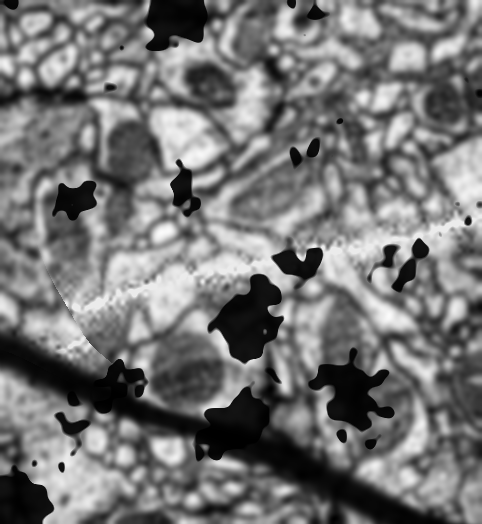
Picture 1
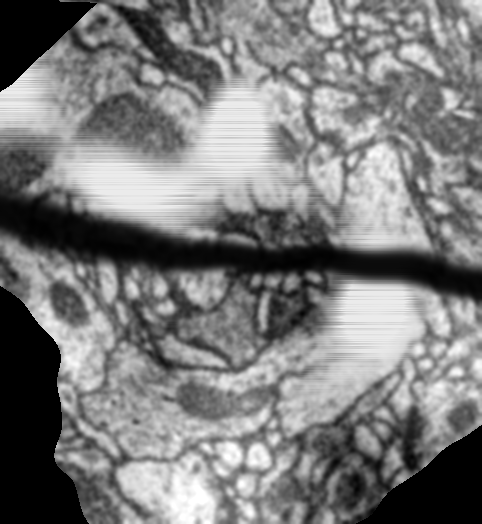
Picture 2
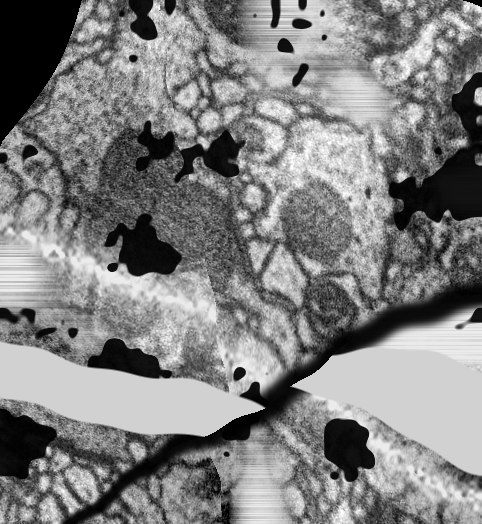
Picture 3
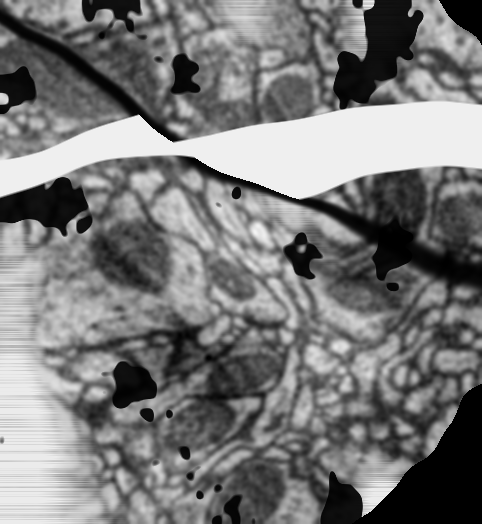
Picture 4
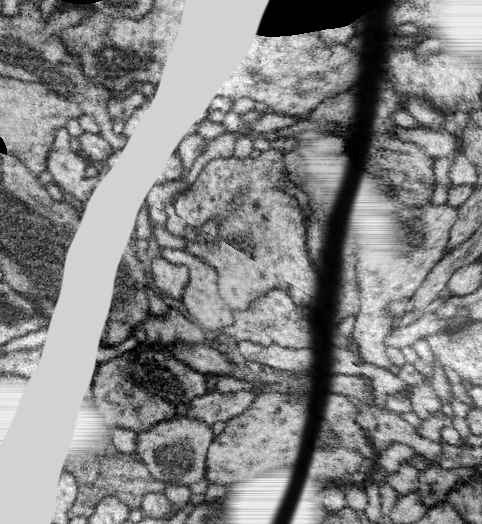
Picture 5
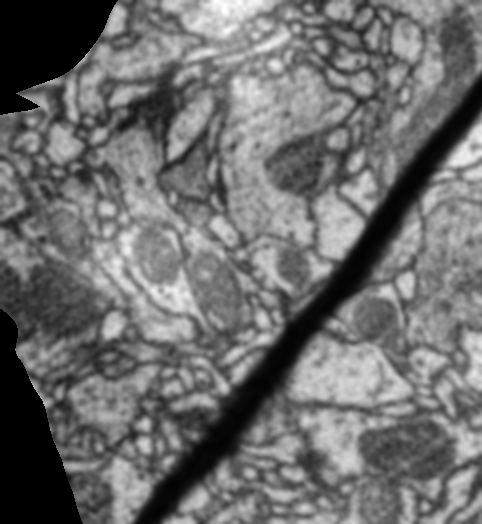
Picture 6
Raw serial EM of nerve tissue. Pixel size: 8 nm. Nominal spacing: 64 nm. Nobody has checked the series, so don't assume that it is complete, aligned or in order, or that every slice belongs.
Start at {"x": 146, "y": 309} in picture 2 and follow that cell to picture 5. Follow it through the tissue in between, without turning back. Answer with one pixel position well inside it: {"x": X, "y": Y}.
{"x": 295, "y": 168}

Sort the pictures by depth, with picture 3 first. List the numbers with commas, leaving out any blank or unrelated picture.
3, 1, 4, 6, 5, 2

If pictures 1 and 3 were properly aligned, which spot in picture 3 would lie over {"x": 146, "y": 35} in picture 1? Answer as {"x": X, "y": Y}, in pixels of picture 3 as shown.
{"x": 141, "y": 512}

